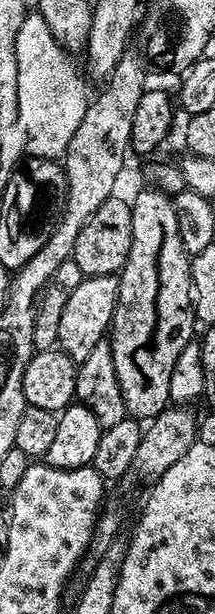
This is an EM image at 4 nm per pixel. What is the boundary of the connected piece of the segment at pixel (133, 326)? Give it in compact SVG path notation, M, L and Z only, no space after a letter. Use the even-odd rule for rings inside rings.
M147 186L147 191L139 193L135 199L132 199L130 208L132 209L132 249L128 249L128 261L122 267L118 275L118 304L114 310L114 320L110 322L108 338L110 348L112 349L112 365L116 365L116 381L120 383L120 393L124 397L127 416L133 417L139 421L149 421L157 417L161 411L165 411L170 403L170 394L168 393L168 381L172 381L172 365L176 365L176 357L180 357L184 345L188 345L195 338L194 327L196 328L196 316L194 313L194 304L192 302L192 288L190 285L190 261L191 256L184 249L184 241L180 241L180 225L176 225L176 209L174 200L169 195L157 187Z

